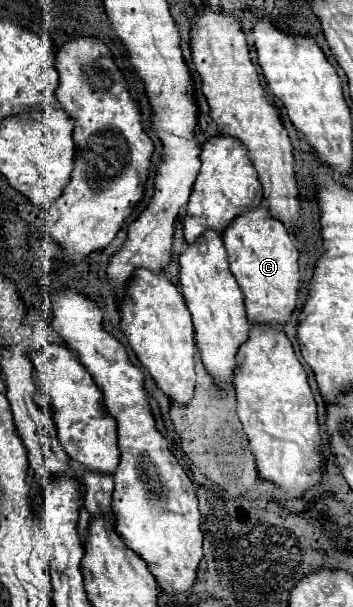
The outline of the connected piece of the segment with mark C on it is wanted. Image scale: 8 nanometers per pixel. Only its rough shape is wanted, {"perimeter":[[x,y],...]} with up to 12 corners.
{"perimeter":[[266,208],[222,234],[252,324],[298,306],[298,250]]}

